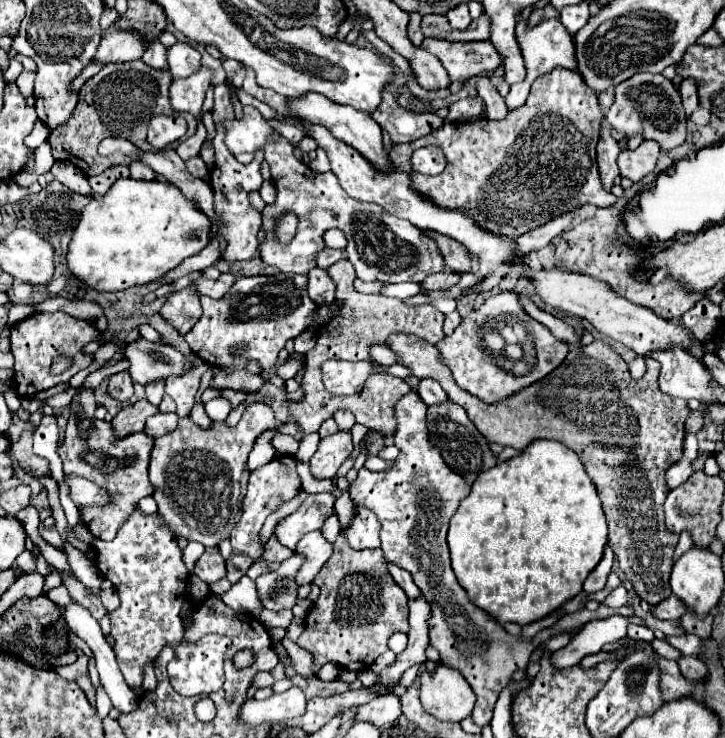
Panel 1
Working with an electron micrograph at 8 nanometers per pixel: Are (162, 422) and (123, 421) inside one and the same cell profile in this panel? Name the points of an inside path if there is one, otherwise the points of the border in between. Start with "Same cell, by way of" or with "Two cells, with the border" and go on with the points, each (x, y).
Two cells, with the border (143, 432), (147, 419), (149, 417), (152, 417), (153, 415), (156, 415), (158, 412)

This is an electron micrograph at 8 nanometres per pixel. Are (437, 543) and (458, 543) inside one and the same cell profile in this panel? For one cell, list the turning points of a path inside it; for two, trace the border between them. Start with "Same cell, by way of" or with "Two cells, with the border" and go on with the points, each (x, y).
Two cells, with the border (470, 490), (469, 495), (461, 501), (459, 508), (451, 517), (447, 537), (453, 571), (457, 576), (459, 585), (466, 591), (468, 597)

